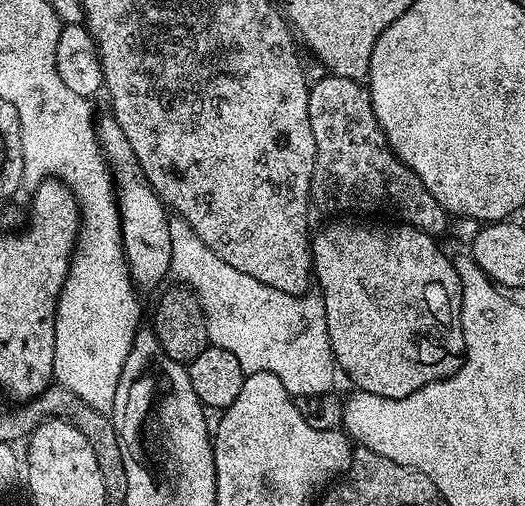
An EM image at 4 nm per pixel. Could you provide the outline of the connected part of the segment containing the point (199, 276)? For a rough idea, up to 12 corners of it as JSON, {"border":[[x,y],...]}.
{"border":[[171,217],[211,346],[295,399],[335,373],[321,293],[260,284]]}

